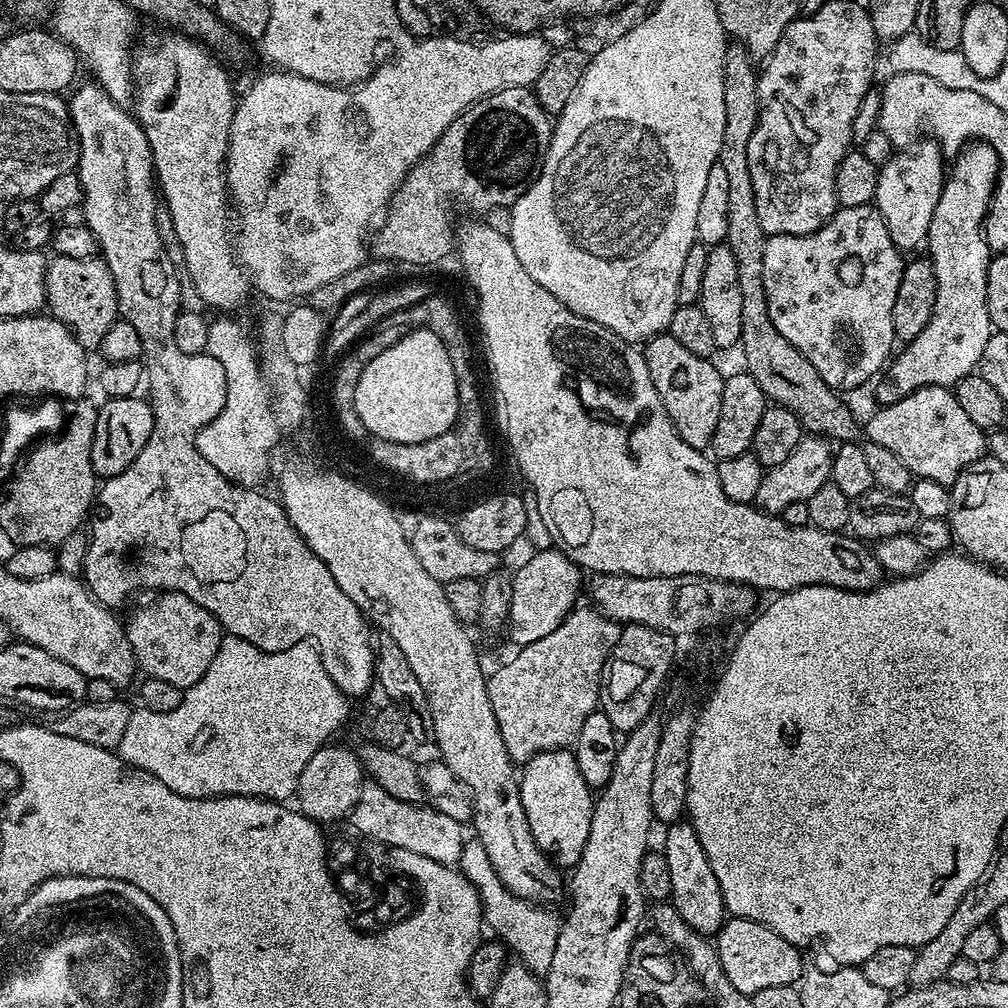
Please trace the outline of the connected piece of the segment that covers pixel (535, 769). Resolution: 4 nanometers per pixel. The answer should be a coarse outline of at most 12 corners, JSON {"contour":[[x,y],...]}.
{"contour":[[571,751],[518,776],[534,842],[560,870],[582,858],[594,803]]}

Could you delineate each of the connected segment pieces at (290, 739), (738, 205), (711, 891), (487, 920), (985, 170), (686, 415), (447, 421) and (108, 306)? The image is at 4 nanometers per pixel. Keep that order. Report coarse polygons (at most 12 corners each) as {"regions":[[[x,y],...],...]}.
{"regions":[[[224,634],[118,755],[174,794],[288,802],[349,697],[315,644]],[[752,55],[722,66],[719,163],[742,290],[749,376],[805,433],[857,443],[863,427],[774,326],[746,150],[758,122]],[[691,822],[667,825],[670,902],[712,938],[722,886]],[[472,838],[458,870],[478,890],[484,924],[545,976],[561,917],[514,895]],[[969,143],[951,161],[926,256],[938,295],[895,353],[881,405],[952,388],[994,331],[982,229],[1000,159]],[[674,337],[642,348],[650,382],[687,444],[704,450],[725,373]],[[405,331],[362,370],[372,438],[422,443],[456,425],[458,368]],[[53,255],[46,308],[85,350],[120,310],[107,262]]]}

